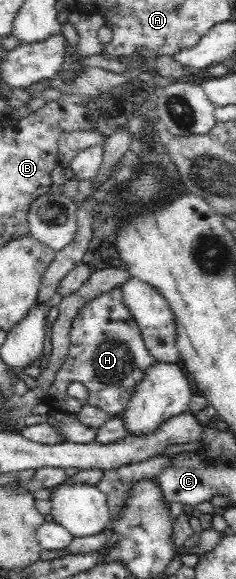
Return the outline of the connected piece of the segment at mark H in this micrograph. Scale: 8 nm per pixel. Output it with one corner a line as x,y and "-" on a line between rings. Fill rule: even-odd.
121,286
101,294
94,300
85,303
82,308
79,308
78,314
75,316
71,326
69,342
67,356
57,373
53,386
51,386
45,398
46,404
51,409
75,414
82,405
79,400
69,398
67,387
72,382
81,382
89,393
87,404
97,406
97,408
101,408
103,412
107,412
111,416
121,416
122,412
128,407
131,398
135,395
137,384
145,376
147,368
153,364
152,355
143,342
139,326
123,303
123,289
121,289

